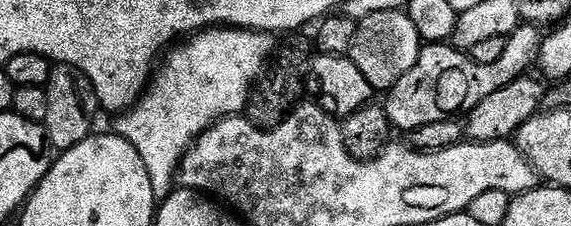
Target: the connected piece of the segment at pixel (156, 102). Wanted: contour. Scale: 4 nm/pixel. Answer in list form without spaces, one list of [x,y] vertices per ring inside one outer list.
[[[211,27],[193,34],[189,40],[182,43],[187,43],[187,45],[179,44],[165,54],[166,62],[162,66],[160,66],[161,64],[157,66],[156,72],[151,76],[142,96],[117,118],[119,121],[118,129],[116,129],[117,136],[132,143],[132,147],[136,147],[136,155],[140,155],[140,159],[148,171],[148,179],[152,181],[155,198],[164,198],[172,192],[182,156],[190,150],[196,138],[205,129],[222,121],[225,117],[233,117],[245,110],[246,102],[250,99],[251,89],[254,88],[258,78],[262,76],[275,52],[276,41],[275,45],[274,41],[275,38],[271,34],[260,33],[256,29]]]

